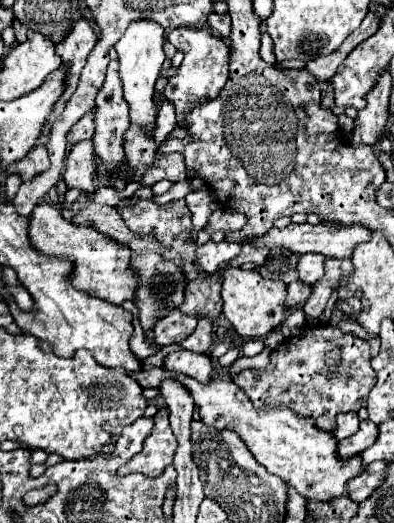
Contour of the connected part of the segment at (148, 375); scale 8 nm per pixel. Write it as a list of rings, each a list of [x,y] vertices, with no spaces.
[[[149,366],[149,368],[143,368],[143,370],[137,372],[137,374],[131,374],[131,376],[133,376],[141,386],[145,386],[145,388],[149,388],[149,386],[159,388],[159,386],[161,386],[161,380],[163,380],[163,378],[171,378],[173,372],[169,372],[169,370],[165,370],[165,368]]]

